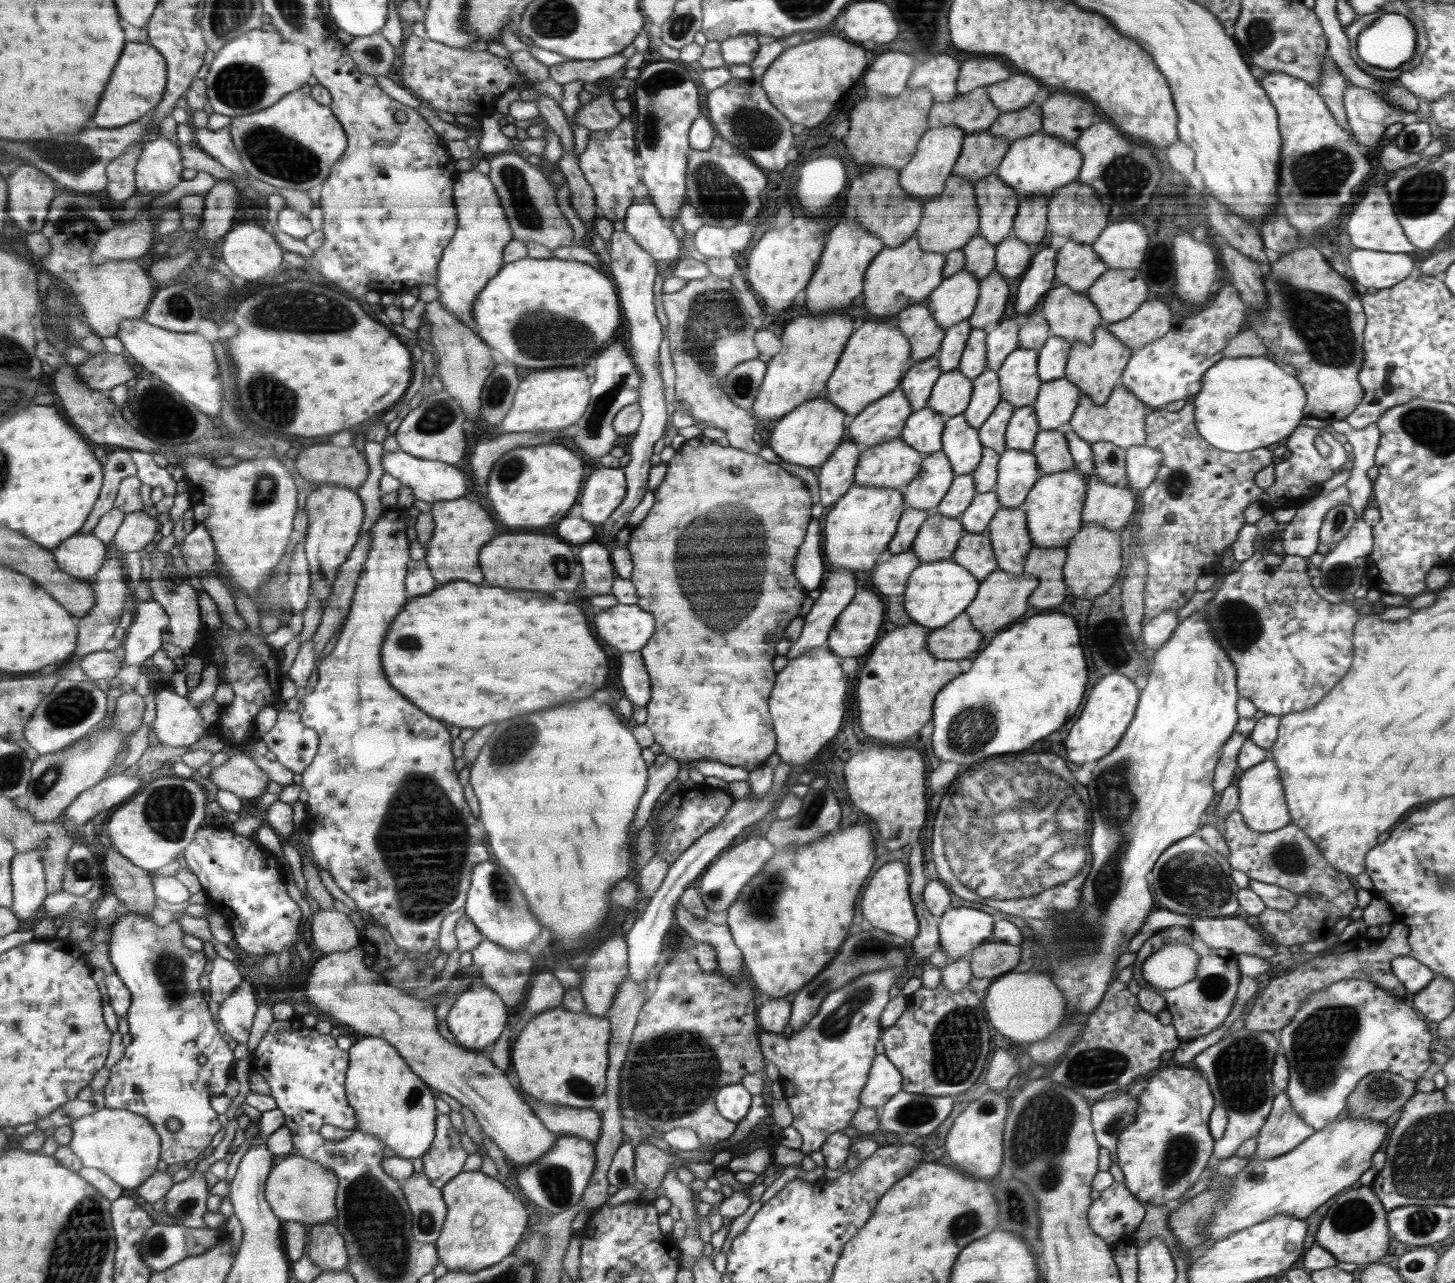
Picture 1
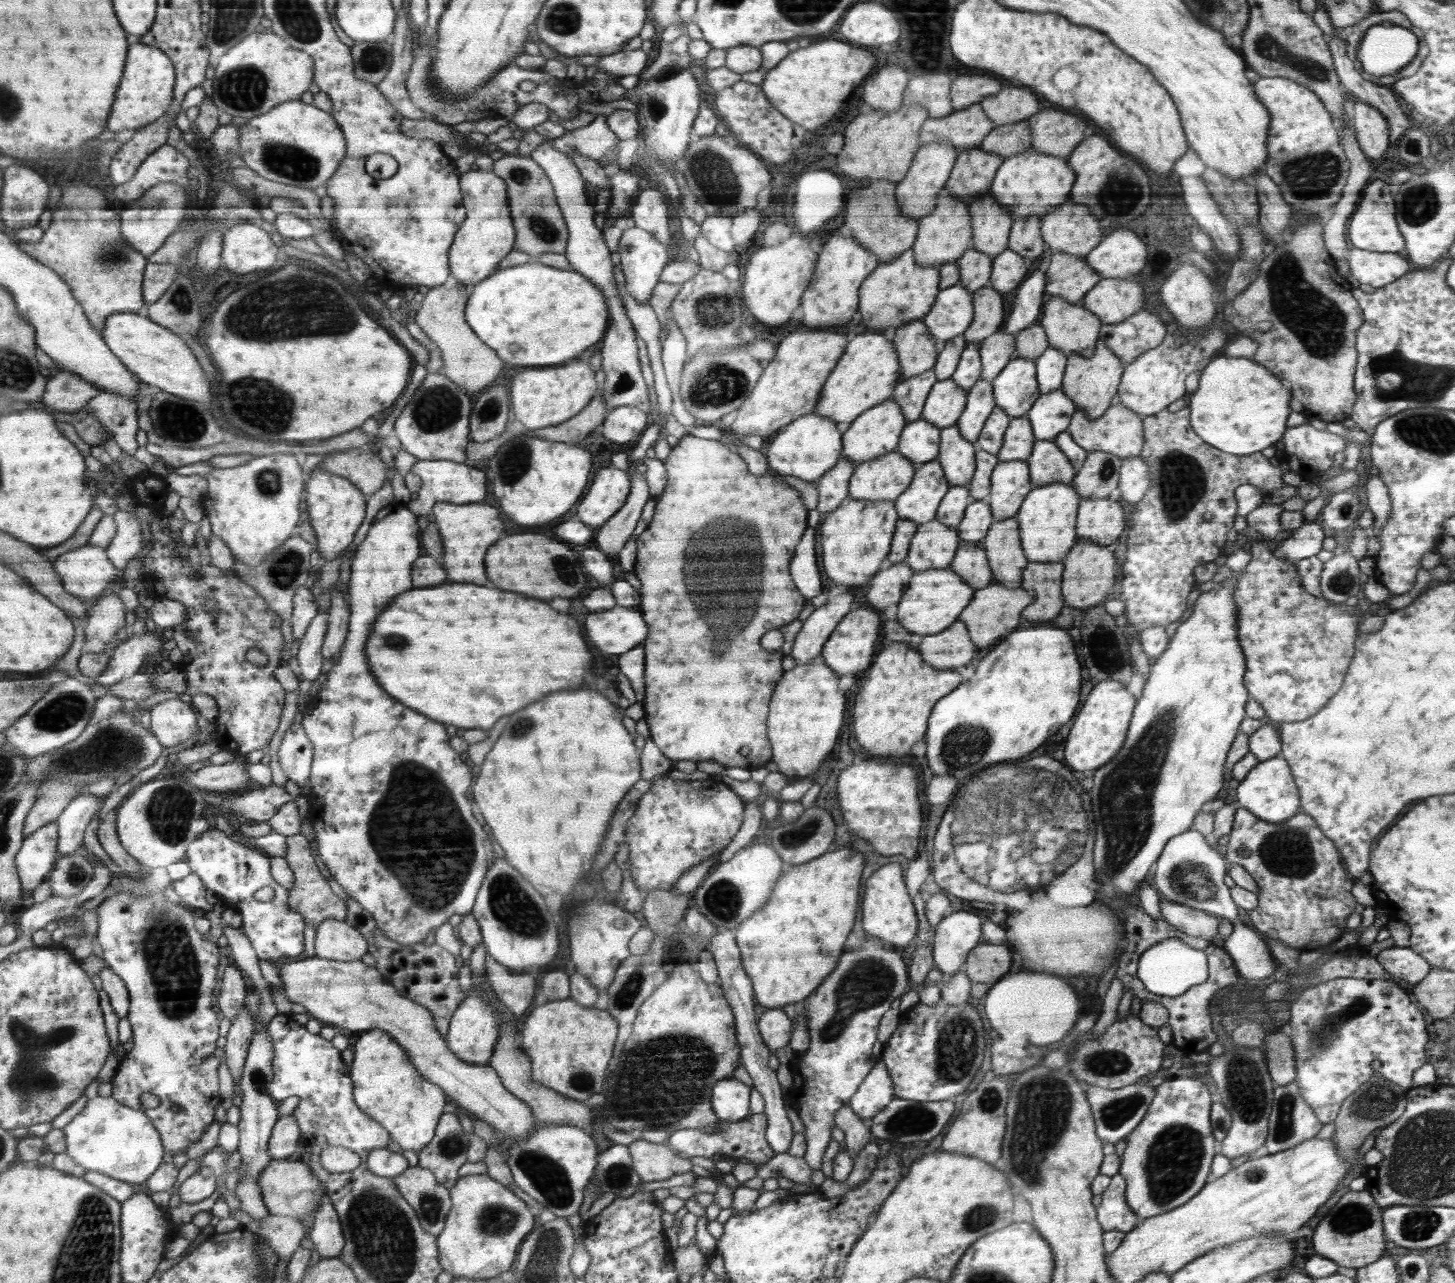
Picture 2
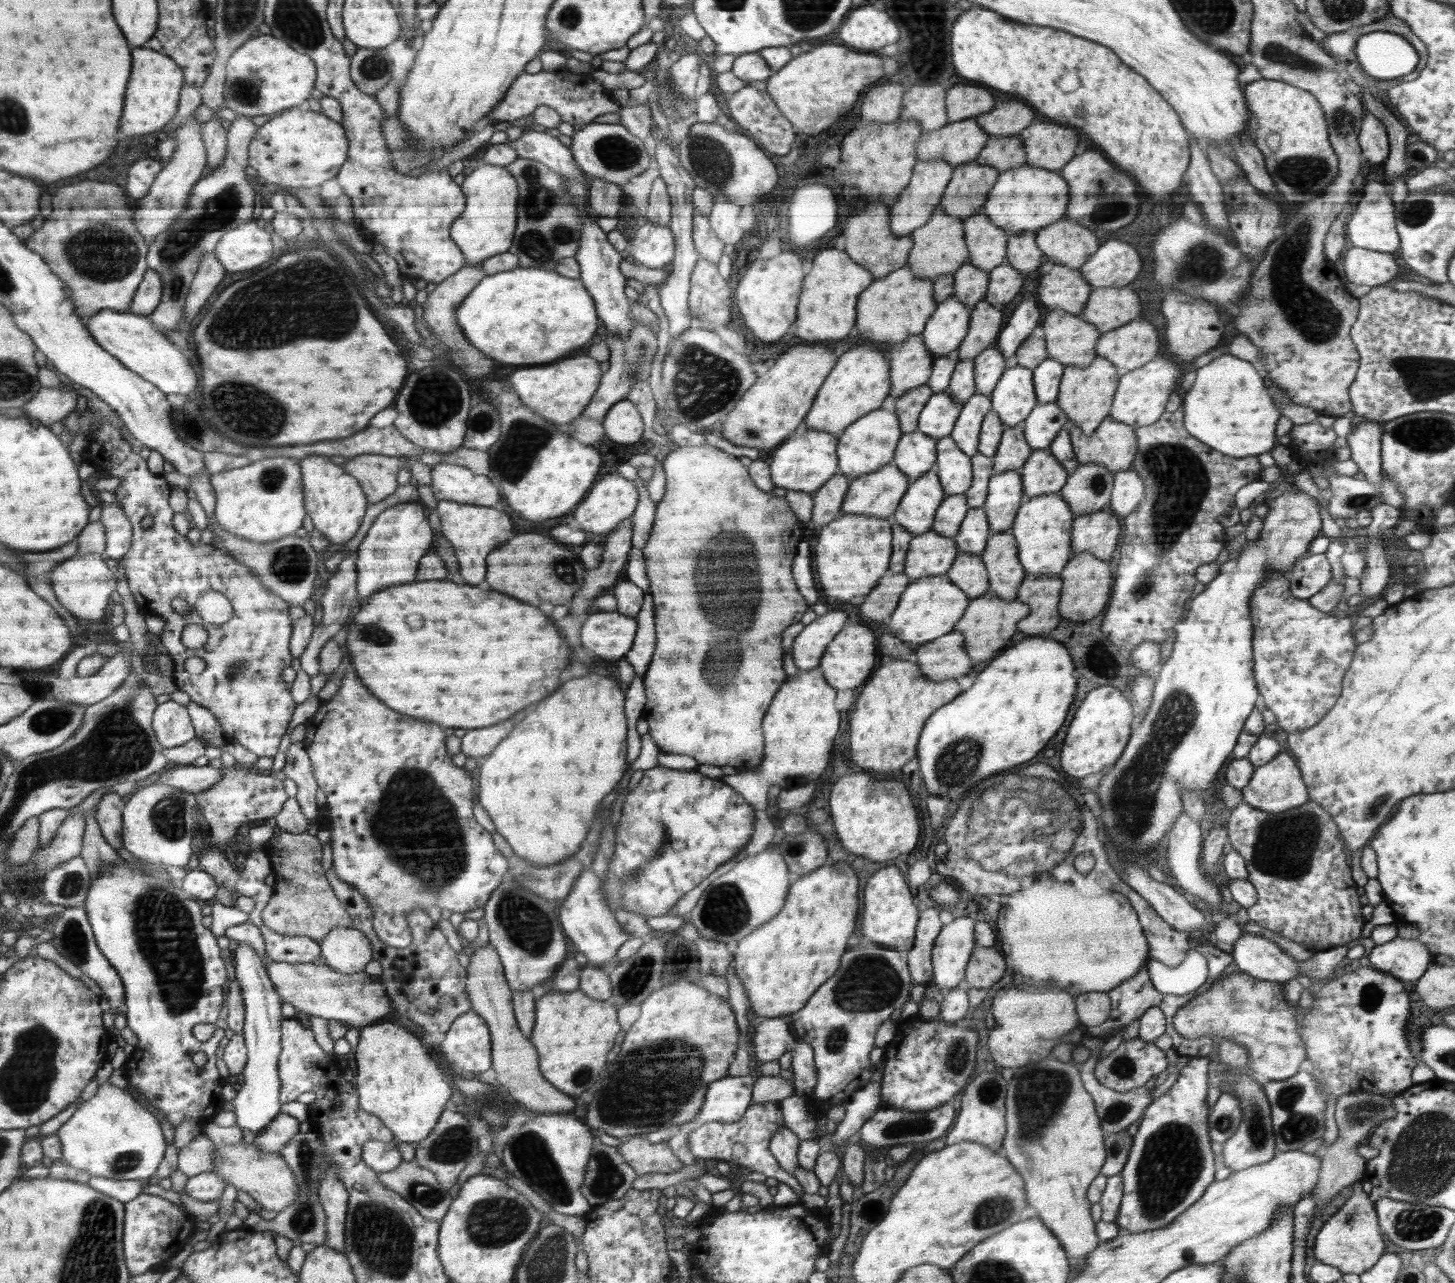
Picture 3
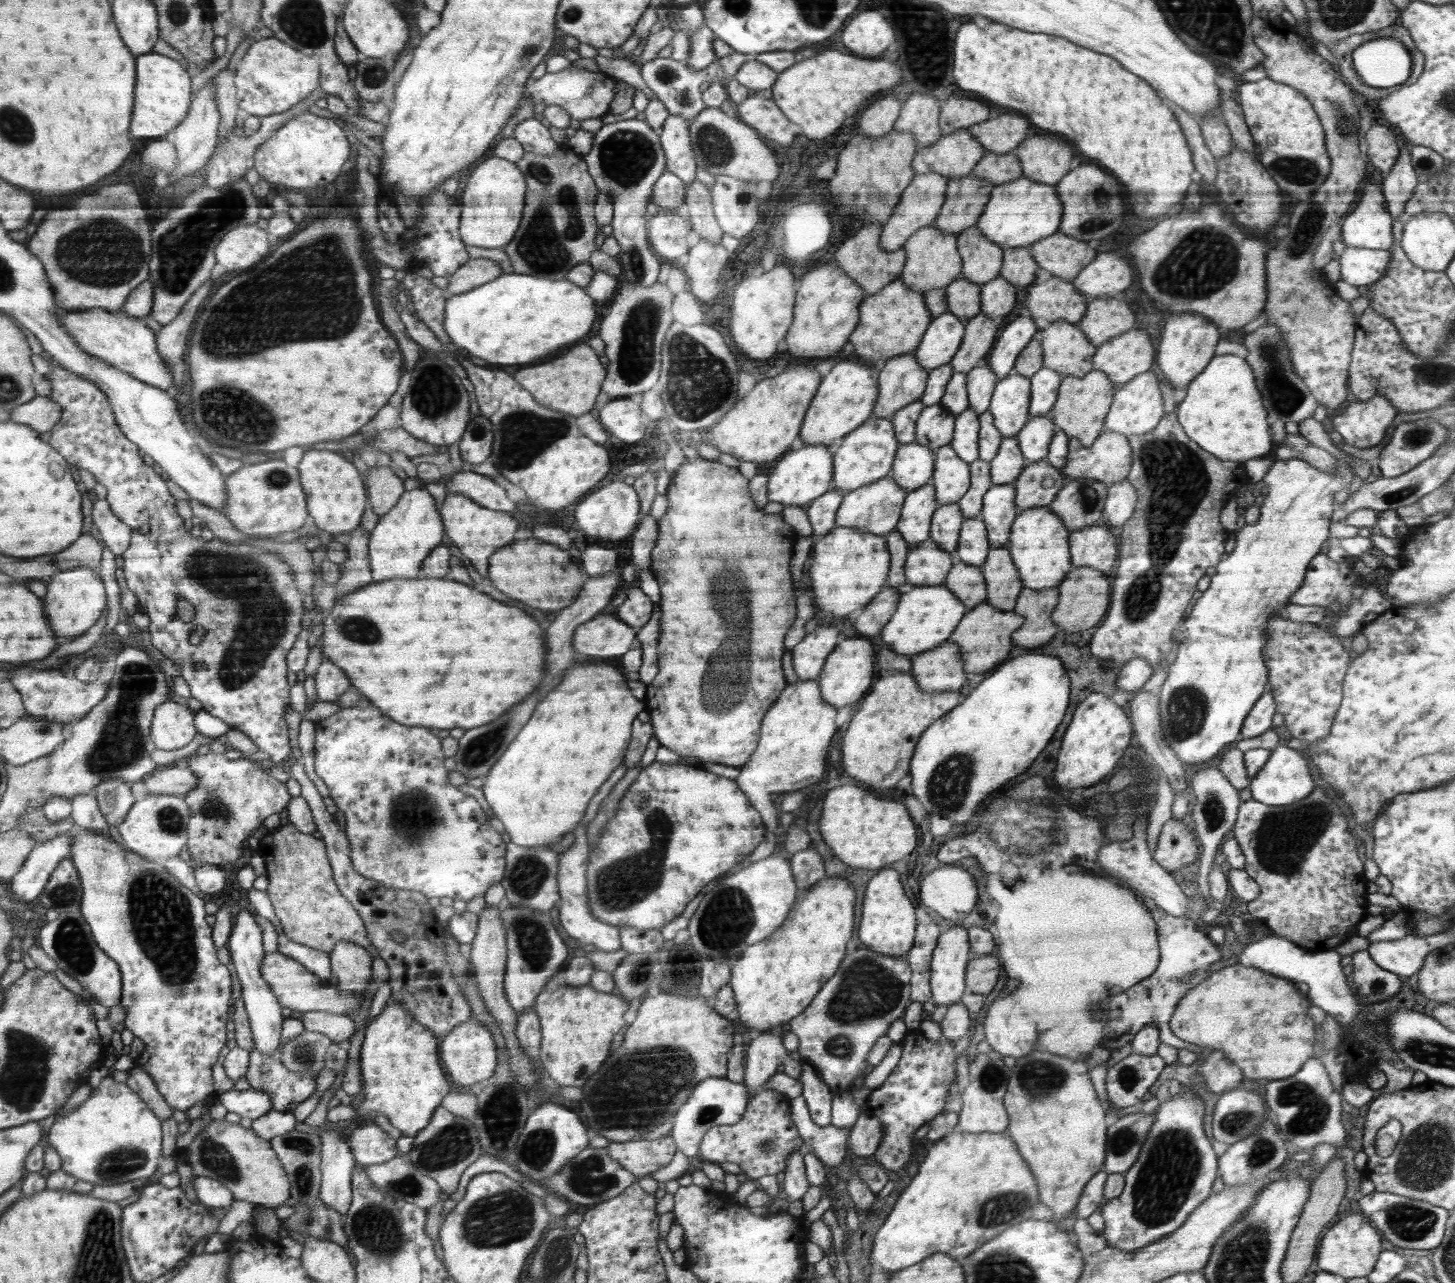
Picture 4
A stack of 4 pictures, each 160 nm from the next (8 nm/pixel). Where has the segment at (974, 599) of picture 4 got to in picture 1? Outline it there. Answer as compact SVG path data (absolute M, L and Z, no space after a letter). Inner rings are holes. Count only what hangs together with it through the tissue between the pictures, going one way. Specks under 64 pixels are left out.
M965 533L957 546L953 561L967 568L979 581L998 570L996 553L990 537L983 533Z

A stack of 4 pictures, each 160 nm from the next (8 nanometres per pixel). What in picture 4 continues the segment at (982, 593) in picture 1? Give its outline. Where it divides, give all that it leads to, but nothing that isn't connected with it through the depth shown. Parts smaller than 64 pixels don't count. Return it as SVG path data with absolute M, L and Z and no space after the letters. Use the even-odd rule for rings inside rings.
M984 602L968 610L968 614L958 623L958 630L954 631L954 636L950 636L949 640L961 648L961 656L965 659L965 671L982 674L1002 664L1008 658L1008 652L1012 648L1010 636L1013 636L1012 632L1016 628L1021 628L1024 622L1024 616L1014 611L1002 612L994 608L992 604Z

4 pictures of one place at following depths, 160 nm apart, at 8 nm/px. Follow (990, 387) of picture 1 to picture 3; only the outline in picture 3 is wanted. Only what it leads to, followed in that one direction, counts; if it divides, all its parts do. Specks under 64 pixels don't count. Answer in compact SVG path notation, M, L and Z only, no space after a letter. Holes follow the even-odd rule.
M974 393L962 407L960 418L951 434L952 440L962 452L974 456L977 452L979 436L984 416L992 410L992 397Z

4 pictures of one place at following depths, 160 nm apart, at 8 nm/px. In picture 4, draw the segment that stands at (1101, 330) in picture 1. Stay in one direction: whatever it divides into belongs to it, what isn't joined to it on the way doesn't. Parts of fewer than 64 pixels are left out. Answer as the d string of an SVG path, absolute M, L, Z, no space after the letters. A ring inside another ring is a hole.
M1092 370L1088 375L1063 377L1057 390L1056 403L1051 408L1056 431L1062 431L1069 438L1077 438L1086 448L1101 436L1105 419L1116 390L1115 384L1111 384L1105 372Z

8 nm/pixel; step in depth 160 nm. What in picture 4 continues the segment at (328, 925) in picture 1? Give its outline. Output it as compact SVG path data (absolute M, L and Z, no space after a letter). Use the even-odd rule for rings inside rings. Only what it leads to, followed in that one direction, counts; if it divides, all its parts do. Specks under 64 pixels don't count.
M339 940L329 954L337 987L344 992L362 992L370 980L372 956L360 944L347 940Z

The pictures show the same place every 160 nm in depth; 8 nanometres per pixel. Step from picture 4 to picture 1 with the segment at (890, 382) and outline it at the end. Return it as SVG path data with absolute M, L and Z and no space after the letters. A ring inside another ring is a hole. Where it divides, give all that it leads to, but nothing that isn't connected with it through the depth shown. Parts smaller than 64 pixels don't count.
M912 305L897 317L900 319L897 327L909 337L910 345L913 346L912 363L924 361L941 349L945 328L934 320L928 305Z

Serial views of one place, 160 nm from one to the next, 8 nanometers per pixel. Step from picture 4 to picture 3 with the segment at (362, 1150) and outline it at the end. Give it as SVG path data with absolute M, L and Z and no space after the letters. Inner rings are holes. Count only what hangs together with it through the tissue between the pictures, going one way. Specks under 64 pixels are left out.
M369 1140L361 1152L362 1160L378 1174L394 1170L402 1161L398 1141Z

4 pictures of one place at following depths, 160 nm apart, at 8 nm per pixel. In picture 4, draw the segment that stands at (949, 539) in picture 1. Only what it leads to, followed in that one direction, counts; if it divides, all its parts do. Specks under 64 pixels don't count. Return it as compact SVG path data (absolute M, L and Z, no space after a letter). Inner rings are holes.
M930 538L911 549L905 560L905 579L908 587L938 586L948 578L955 555L938 548Z

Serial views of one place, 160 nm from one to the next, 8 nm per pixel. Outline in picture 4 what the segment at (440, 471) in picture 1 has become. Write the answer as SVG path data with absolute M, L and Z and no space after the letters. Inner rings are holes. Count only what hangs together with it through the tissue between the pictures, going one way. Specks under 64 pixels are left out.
M465 468L453 476L447 475L447 494L462 493L486 508L512 514L516 504L510 502L510 498L506 496L506 490L496 482L492 482L491 478L486 478L486 475L474 474L472 470L468 474L468 470Z

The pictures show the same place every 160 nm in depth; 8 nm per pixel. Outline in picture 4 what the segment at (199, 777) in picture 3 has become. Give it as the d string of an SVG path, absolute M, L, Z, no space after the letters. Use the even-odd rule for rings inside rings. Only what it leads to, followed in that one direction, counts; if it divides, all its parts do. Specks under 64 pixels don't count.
M184 764L161 768L157 773L144 780L149 795L185 796L198 786L196 775Z

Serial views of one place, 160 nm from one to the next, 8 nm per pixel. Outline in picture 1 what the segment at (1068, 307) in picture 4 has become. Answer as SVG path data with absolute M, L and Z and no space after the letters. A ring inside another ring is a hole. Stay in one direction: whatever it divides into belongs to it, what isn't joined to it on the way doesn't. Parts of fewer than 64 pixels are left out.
M1068 239L1056 257L1055 285L1070 286L1076 293L1088 292L1107 270L1092 245Z

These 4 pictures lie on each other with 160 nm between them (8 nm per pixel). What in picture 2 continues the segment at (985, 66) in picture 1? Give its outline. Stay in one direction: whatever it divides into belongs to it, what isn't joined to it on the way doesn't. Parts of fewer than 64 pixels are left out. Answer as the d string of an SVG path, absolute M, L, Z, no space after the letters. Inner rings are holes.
M959 75L954 79L953 84L953 109L965 110L974 103L980 103L986 100L986 97L992 97L1002 90L1002 84L998 78L988 78L985 75Z

